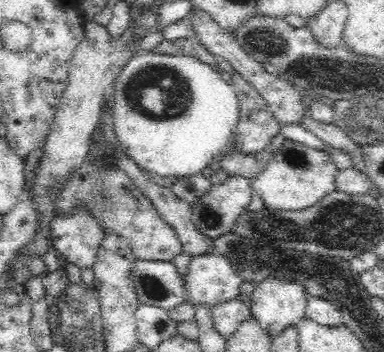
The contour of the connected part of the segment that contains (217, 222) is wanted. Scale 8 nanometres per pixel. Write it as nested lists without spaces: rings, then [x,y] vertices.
[[[243,175],[225,176],[225,180],[220,184],[212,184],[197,201],[190,204],[192,222],[199,233],[206,237],[215,239],[226,234],[231,225],[236,223],[237,217],[241,216],[250,205],[251,179]]]

